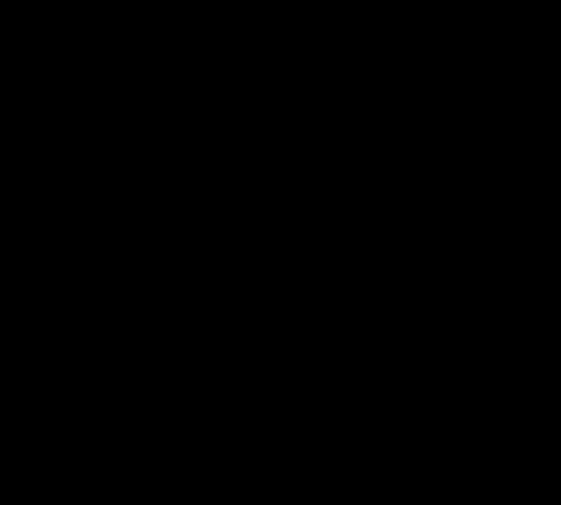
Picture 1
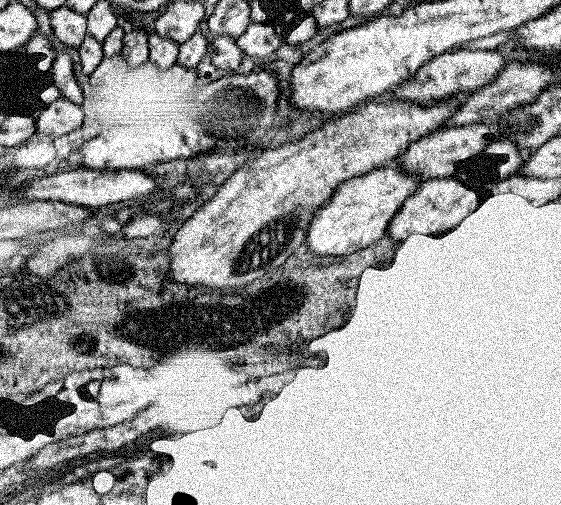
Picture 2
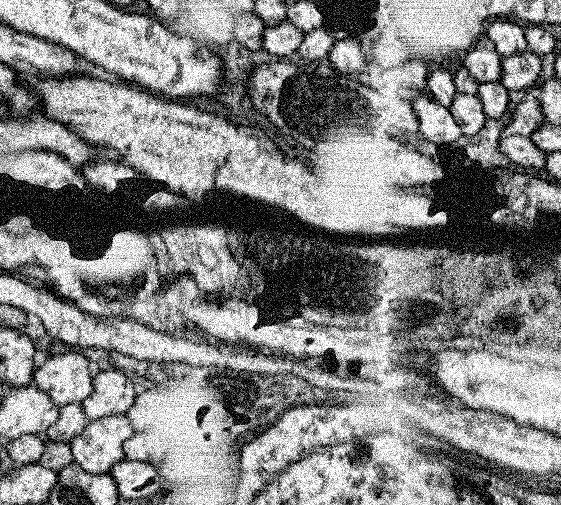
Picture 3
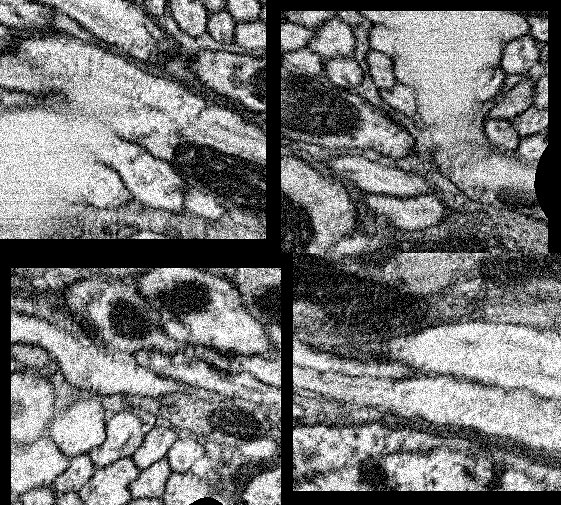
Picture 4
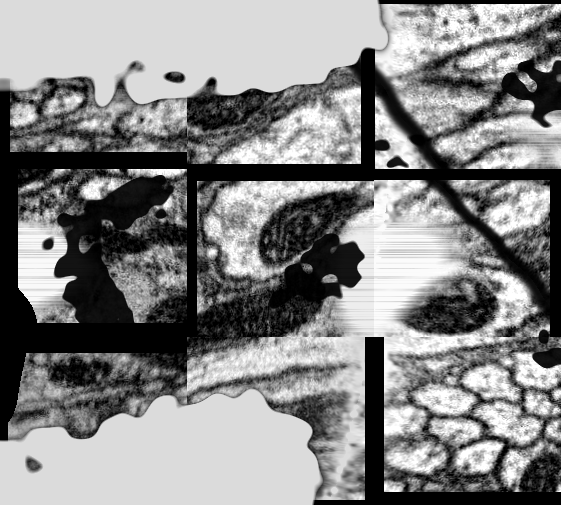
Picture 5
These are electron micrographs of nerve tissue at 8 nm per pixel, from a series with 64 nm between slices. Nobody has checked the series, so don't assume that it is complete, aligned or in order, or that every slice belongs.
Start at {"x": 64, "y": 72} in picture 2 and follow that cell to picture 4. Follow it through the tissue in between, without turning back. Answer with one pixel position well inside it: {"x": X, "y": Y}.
{"x": 517, "y": 100}

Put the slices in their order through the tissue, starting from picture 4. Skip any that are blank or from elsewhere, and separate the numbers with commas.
4, 3, 5, 2

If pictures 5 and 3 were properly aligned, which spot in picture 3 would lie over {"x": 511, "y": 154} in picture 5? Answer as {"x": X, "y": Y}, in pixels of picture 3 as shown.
{"x": 49, "y": 168}

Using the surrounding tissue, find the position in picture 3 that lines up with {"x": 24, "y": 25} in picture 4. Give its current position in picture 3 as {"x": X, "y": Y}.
{"x": 10, "y": 59}

